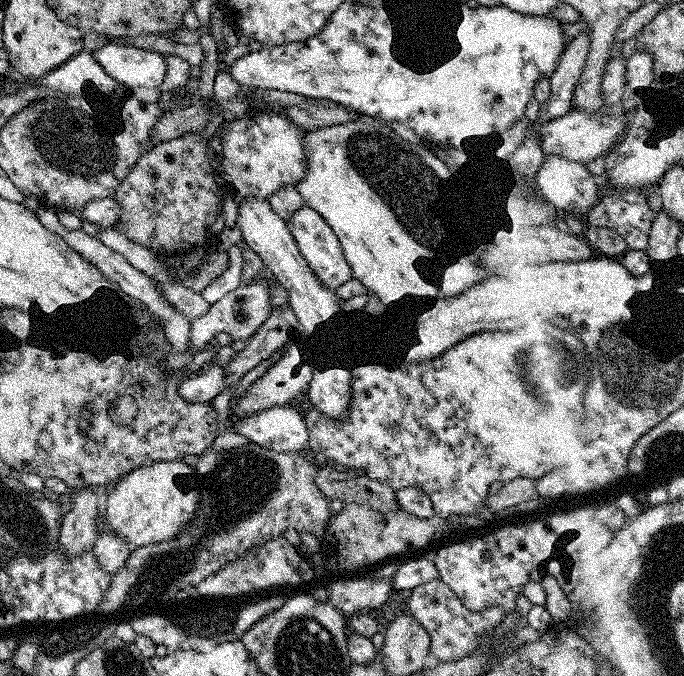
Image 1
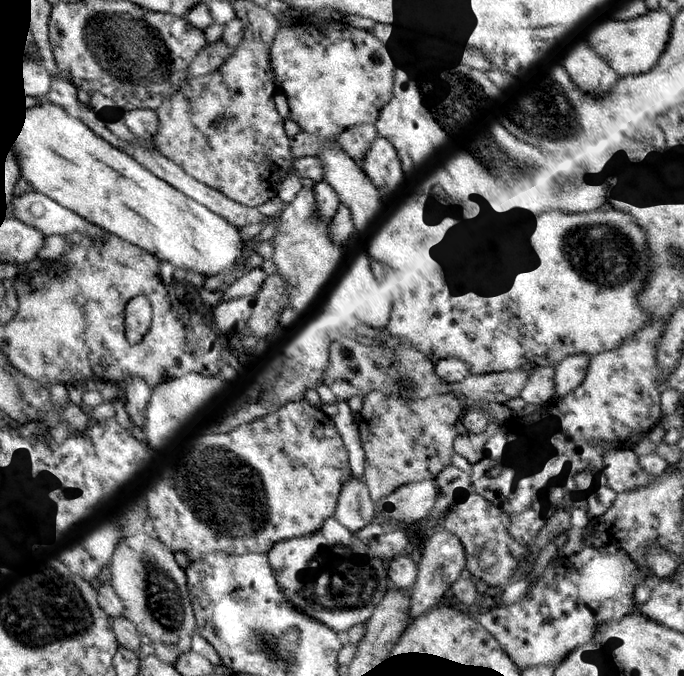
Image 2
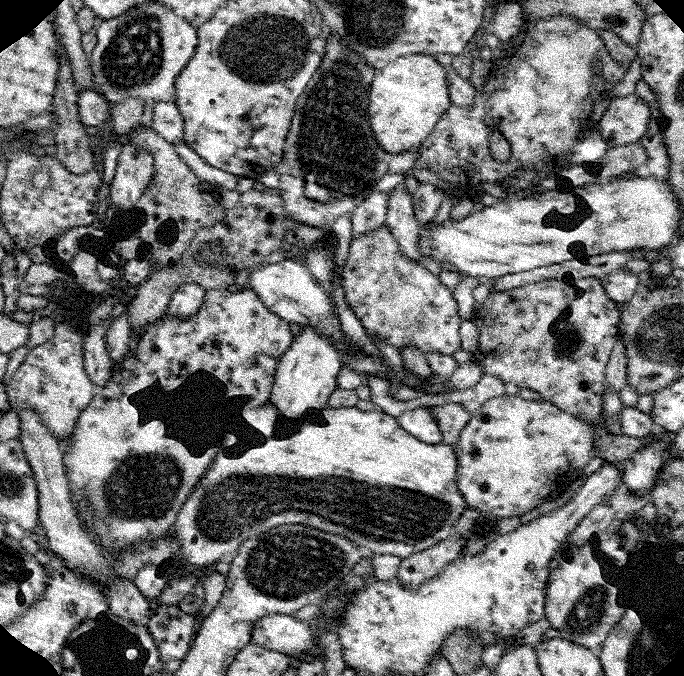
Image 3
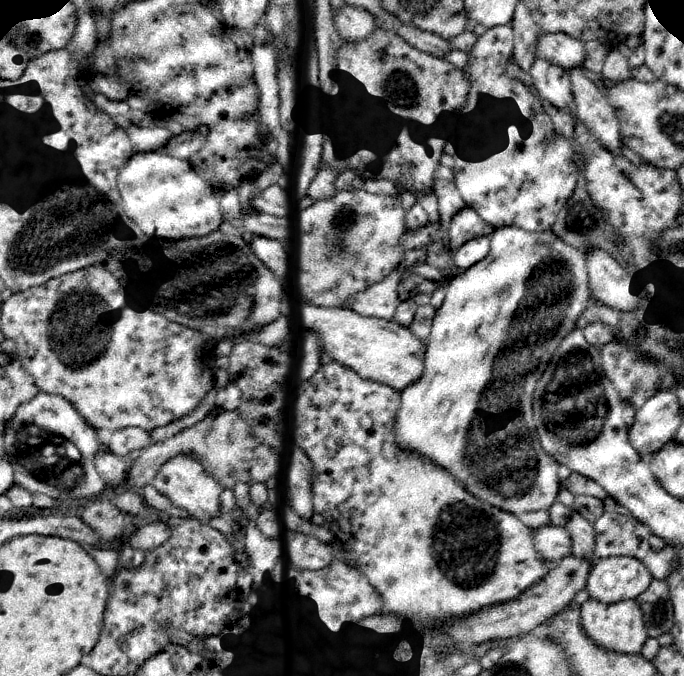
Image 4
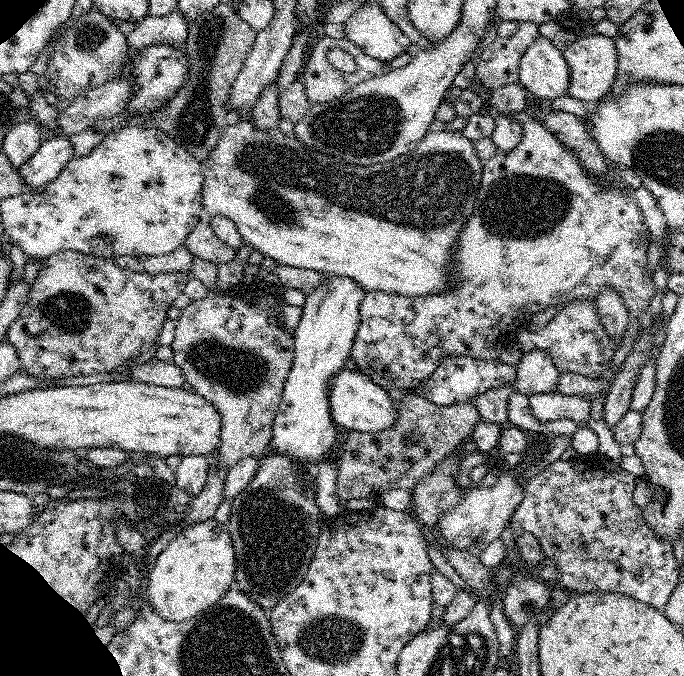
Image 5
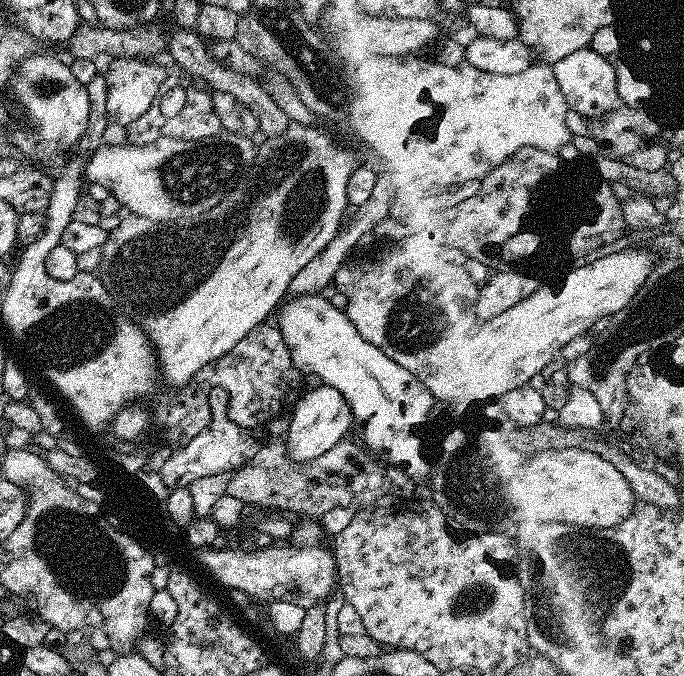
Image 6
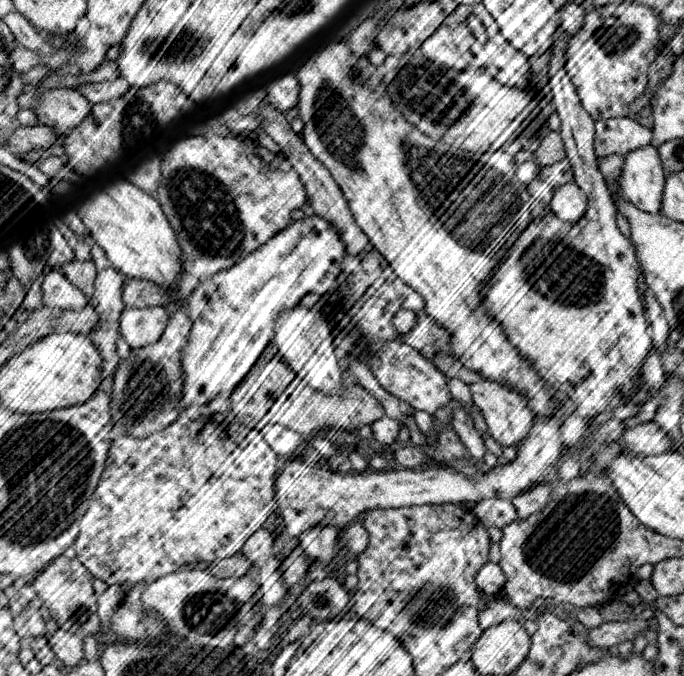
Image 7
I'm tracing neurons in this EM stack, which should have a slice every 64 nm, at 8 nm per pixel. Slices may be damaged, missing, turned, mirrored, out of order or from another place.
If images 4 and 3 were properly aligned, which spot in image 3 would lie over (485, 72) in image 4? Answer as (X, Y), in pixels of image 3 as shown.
(603, 415)

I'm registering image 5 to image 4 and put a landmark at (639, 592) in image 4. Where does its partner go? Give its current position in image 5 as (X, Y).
(555, 42)

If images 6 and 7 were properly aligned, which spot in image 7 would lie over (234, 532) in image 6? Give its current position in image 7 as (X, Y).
(376, 455)

